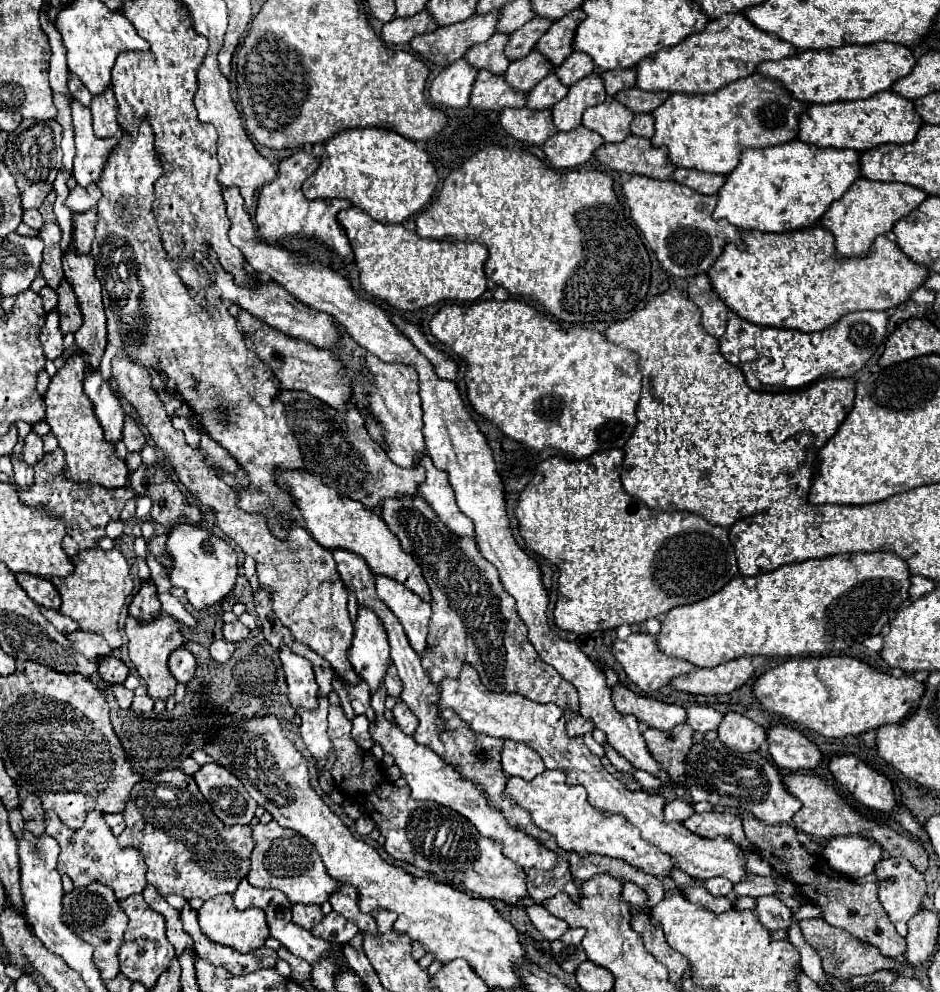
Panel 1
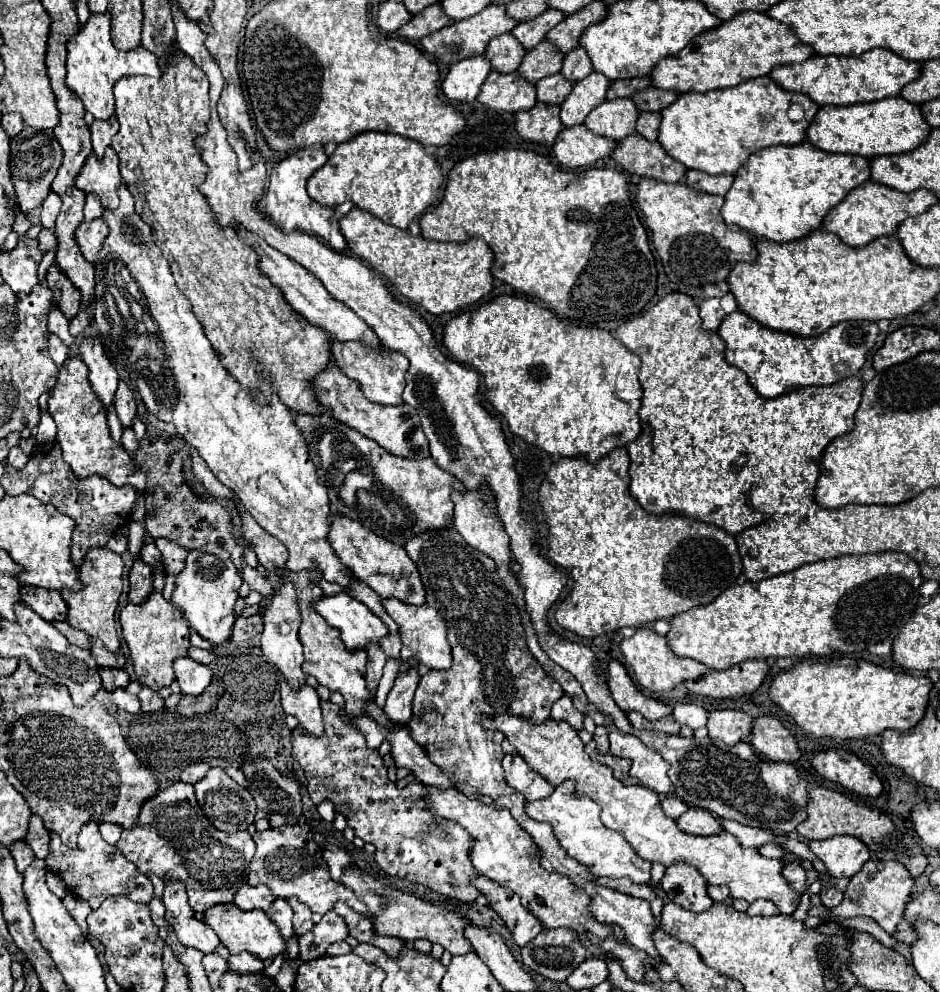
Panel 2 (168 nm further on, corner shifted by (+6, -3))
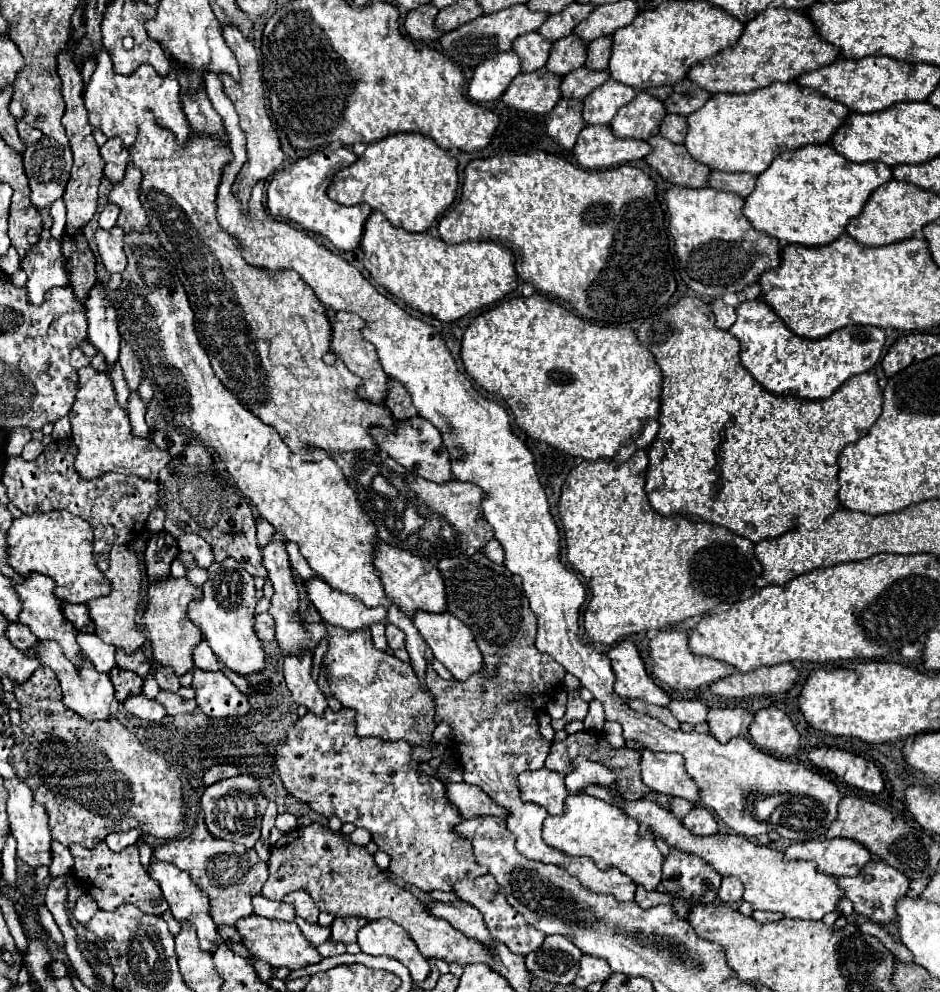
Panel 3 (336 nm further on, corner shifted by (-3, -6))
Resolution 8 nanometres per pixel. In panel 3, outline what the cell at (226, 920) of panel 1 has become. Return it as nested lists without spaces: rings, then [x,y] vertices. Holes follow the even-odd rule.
[[[252,914],[250,918],[240,918],[234,926],[238,934],[242,934],[242,944],[248,948],[248,952],[258,960],[268,962],[272,968],[286,966],[290,970],[298,970],[298,968],[304,968],[308,964],[316,964],[322,960],[316,948],[312,948],[306,942],[296,922],[274,922],[272,918],[262,918],[262,916]]]

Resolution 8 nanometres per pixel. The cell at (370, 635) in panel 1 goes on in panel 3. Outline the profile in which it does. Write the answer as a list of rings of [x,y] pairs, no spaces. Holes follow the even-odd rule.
[[[320,578],[308,580],[306,590],[308,590],[310,602],[316,606],[318,614],[322,616],[322,620],[326,624],[340,626],[346,632],[366,630],[372,626],[372,622],[388,624],[386,608],[382,608],[382,606],[368,608],[358,598],[330,588]]]

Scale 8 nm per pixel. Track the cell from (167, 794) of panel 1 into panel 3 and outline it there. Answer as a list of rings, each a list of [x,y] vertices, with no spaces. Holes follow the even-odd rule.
[[[198,806],[196,808],[196,824],[194,828],[190,830],[190,834],[186,838],[174,838],[174,840],[166,840],[166,842],[160,842],[156,846],[152,846],[152,858],[156,860],[164,860],[164,862],[172,862],[174,866],[178,866],[180,870],[186,870],[192,878],[192,882],[208,896],[210,900],[210,916],[216,924],[234,924],[238,918],[242,916],[250,916],[252,914],[252,896],[260,894],[262,890],[262,884],[266,882],[268,878],[268,870],[266,870],[266,862],[260,860],[260,856],[256,854],[254,848],[246,850],[246,846],[242,844],[236,844],[236,842],[228,842],[228,840],[220,840],[220,838],[214,838],[208,830],[206,830],[206,824],[204,824],[204,818],[202,818],[202,808]]]

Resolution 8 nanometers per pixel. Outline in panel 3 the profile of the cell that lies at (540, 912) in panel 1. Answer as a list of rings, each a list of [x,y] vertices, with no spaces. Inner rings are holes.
[[[486,874],[486,876],[474,878],[474,880],[460,880],[460,882],[454,884],[454,892],[456,892],[456,896],[458,896],[460,900],[470,902],[472,906],[476,906],[476,908],[482,912],[484,922],[486,922],[490,934],[492,934],[498,942],[506,944],[512,952],[526,956],[526,954],[530,954],[532,950],[538,950],[538,948],[540,948],[540,944],[542,944],[542,940],[544,940],[544,934],[538,932],[538,930],[534,930],[534,926],[526,924],[526,920],[522,918],[522,914],[518,914],[518,912],[508,904],[506,892],[504,892],[500,886],[494,886],[494,876]]]

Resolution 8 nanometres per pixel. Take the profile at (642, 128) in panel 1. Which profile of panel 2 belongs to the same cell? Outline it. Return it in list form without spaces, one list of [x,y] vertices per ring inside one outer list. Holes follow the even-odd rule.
[[[641,113],[637,119],[637,133],[643,135],[647,141],[655,141],[659,137],[661,113]]]

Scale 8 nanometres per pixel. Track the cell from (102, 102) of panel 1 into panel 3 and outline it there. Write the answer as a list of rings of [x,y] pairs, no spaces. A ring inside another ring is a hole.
[[[108,138],[108,142],[104,146],[100,146],[100,156],[106,162],[104,176],[112,182],[122,180],[126,162],[130,160],[130,154],[128,154],[126,146],[122,146],[122,140],[120,138]]]

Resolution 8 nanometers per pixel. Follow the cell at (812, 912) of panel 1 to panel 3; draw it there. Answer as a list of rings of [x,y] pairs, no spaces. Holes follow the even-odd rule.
[[[868,862],[862,872],[854,878],[836,878],[838,886],[842,886],[842,890],[846,892],[846,898],[854,904],[854,910],[856,914],[862,914],[878,924],[890,924],[896,920],[896,904],[898,904],[898,898],[906,896],[908,890],[910,890],[910,880],[898,872],[896,868],[888,866],[886,862]]]

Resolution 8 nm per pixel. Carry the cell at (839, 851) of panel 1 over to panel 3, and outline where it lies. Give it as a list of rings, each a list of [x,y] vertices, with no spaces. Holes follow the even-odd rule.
[[[834,838],[834,840],[808,840],[790,844],[784,850],[784,858],[790,860],[812,860],[816,862],[818,872],[832,876],[854,876],[866,862],[872,860],[872,854],[854,840]]]

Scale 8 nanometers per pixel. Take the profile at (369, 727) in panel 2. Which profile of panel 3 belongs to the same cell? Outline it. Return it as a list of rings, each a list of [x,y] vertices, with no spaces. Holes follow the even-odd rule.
[[[484,552],[466,558],[442,558],[436,568],[444,578],[448,612],[470,626],[484,656],[484,668],[472,674],[466,682],[444,680],[432,666],[428,666],[426,672],[426,686],[434,698],[436,726],[446,722],[452,728],[452,740],[460,754],[464,782],[478,786],[498,802],[498,806],[508,810],[504,822],[516,836],[516,848],[522,856],[562,866],[586,888],[600,894],[612,894],[618,902],[634,901],[636,884],[620,870],[600,870],[590,862],[590,858],[570,858],[544,844],[542,822],[548,812],[534,802],[520,800],[518,796],[516,776],[524,770],[542,768],[548,756],[550,742],[546,742],[538,730],[540,712],[548,706],[550,692],[558,688],[566,674],[552,656],[544,656],[534,644],[536,618],[530,610],[520,578],[514,576],[512,584],[510,570],[506,570],[504,564],[494,564]]]

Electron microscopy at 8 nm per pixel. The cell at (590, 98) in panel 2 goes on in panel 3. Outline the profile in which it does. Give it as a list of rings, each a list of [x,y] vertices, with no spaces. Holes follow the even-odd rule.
[[[610,78],[584,98],[582,118],[586,124],[592,124],[592,126],[594,124],[610,124],[614,114],[622,106],[626,106],[634,96],[636,96],[636,92],[630,86]]]

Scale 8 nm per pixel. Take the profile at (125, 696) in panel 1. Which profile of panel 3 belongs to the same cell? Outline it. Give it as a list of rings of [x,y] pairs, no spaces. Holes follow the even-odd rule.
[[[142,694],[126,698],[124,708],[126,708],[130,714],[134,714],[134,716],[138,716],[138,718],[142,718],[142,720],[150,720],[150,722],[162,720],[162,718],[166,716],[166,710],[164,710],[162,704],[158,704],[156,700],[150,700],[150,698],[142,696]]]

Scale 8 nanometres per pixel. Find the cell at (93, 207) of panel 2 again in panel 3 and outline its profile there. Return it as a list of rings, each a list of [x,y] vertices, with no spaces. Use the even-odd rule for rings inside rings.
[[[106,204],[106,208],[100,212],[100,218],[98,218],[100,228],[110,230],[110,228],[116,224],[118,214],[120,214],[120,208],[118,208],[118,206],[114,206],[114,204]]]

